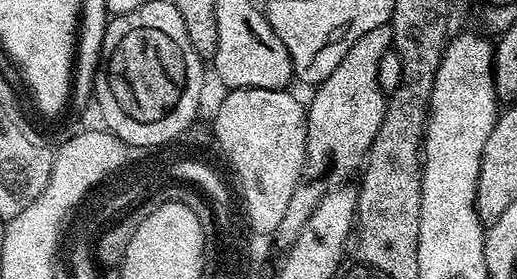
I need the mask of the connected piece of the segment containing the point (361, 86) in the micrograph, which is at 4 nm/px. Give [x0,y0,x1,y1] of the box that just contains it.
[275,25,393,247]

